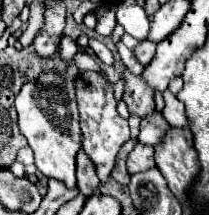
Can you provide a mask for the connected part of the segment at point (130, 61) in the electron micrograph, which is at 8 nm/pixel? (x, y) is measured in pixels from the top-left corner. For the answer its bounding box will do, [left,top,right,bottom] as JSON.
[116,42,144,74]

